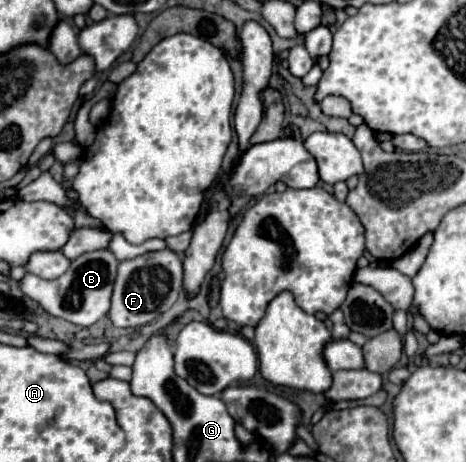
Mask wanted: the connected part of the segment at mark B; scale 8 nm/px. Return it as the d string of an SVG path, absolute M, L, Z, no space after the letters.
M109 249L91 251L71 261L69 269L61 277L41 279L33 273L27 273L19 281L19 287L27 297L37 301L47 313L61 317L69 323L81 325L81 327L89 327L109 313L109 301L113 295L113 281L115 281L117 265L119 261L117 257L113 257L113 253L109 253Z

